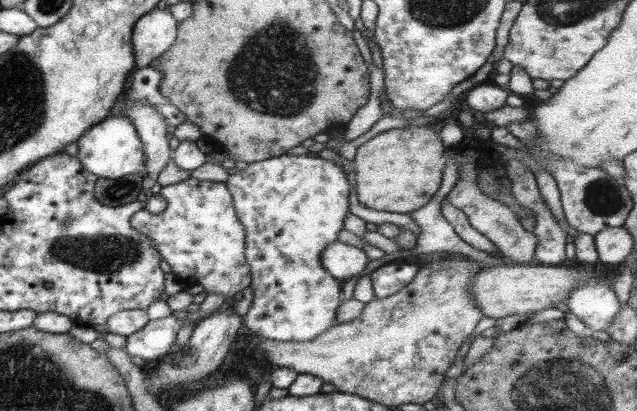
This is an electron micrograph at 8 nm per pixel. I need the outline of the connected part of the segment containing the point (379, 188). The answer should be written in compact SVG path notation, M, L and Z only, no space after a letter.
M408 125L385 130L355 149L355 194L363 207L383 212L409 214L425 206L439 189L445 168L445 148L438 132Z

